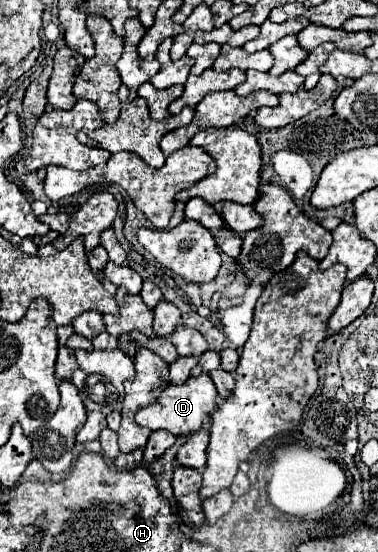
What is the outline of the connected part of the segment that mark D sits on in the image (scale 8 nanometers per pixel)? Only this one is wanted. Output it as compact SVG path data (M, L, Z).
M200 373L198 377L190 377L182 385L168 385L154 403L140 407L136 411L136 423L150 427L152 431L166 429L172 435L192 435L198 429L202 429L202 419L206 415L212 415L212 411L216 411L216 397L218 397L218 393L216 393L216 387L214 387L210 375Z

